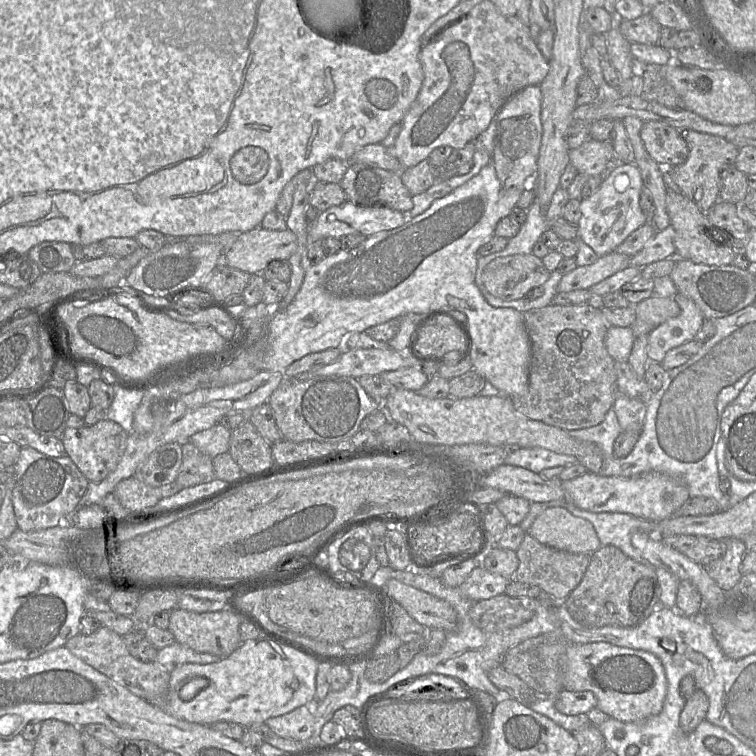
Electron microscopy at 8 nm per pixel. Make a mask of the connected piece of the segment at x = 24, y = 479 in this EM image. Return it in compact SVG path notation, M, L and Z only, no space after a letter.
M21 447L17 462L8 470L13 473L12 505L17 529L23 532L44 530L68 524L68 517L79 507L79 502L89 484L89 481L68 456L49 457L31 447Z

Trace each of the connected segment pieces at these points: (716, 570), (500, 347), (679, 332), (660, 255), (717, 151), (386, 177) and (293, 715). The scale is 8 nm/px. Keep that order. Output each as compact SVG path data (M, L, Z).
M731 538L720 541L725 541L724 554L702 566L724 592L731 593L742 578L741 564L747 549L742 539Z
M530 85L511 96L500 108L495 116L496 136L494 139L494 149L490 162L485 165L478 174L468 180L466 183L454 189L446 196L434 200L427 210L413 217L404 225L392 229L375 233L367 236L366 239L358 246L351 249L341 249L335 254L326 256L319 263L311 265L307 270L301 287L295 295L293 301L284 308L274 307L271 309L270 316L267 319L266 334L262 338L262 371L279 371L284 370L293 362L302 357L327 350L329 348L342 348L346 335L353 332L364 332L366 329L387 322L391 319L400 319L407 314L424 314L437 308L452 308L460 311L467 318L468 328L471 335L472 347L470 359L473 369L480 374L486 381L496 387L501 395L507 397L522 396L528 390L529 368L531 361L531 342L526 331L523 313L514 308L495 308L492 307L483 297L475 283L475 274L478 261L478 250L484 244L488 243L494 236L494 230L498 221L509 216L513 207L516 206L522 192L530 185L537 172L537 161L540 150L542 137L542 125L540 120L542 94L539 85Z
M681 293L674 295L680 314L660 324L648 335L646 353L649 362L661 363L668 351L695 338L704 322L697 305Z
M672 225L656 231L642 250L630 257L630 266L642 269L652 262L676 257L674 237L675 231Z
M691 129L679 131L689 148L688 158L683 164L673 168L664 168L664 170L669 171L672 180L682 194L693 201L701 211L707 212L718 202L721 173L728 167L735 167L739 148L731 141L720 136Z
M348 162L340 185L347 200L360 206L386 206L401 212L409 212L413 208L412 195L403 184L400 172L391 172L374 164Z
M302 705L281 716L264 722L275 734L293 740L310 740L314 732L314 716L306 705Z

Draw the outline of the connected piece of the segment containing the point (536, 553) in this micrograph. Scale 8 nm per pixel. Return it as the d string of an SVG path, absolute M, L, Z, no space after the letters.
M526 533L516 551L519 566L513 579L538 586L545 595L556 601L564 601L581 582L589 565L591 554L574 554L540 543Z

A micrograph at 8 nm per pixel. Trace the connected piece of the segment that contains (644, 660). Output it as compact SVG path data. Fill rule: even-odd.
M606 642L569 644L565 655L562 684L563 689L569 691L592 692L597 698L597 708L621 722L642 721L659 714L667 693L665 669L658 657L644 650L620 647Z

